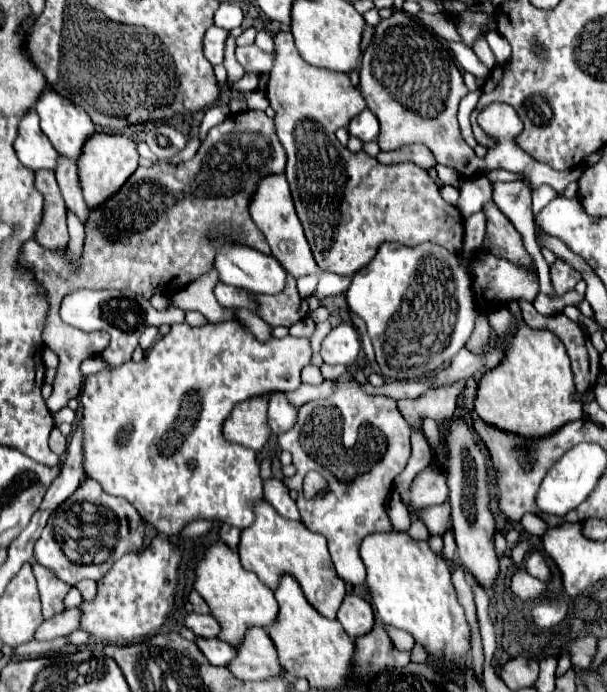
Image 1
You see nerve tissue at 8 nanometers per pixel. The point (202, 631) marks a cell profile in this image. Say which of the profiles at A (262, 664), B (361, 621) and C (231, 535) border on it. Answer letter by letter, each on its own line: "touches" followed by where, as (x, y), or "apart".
A: apart
B: apart
C: apart

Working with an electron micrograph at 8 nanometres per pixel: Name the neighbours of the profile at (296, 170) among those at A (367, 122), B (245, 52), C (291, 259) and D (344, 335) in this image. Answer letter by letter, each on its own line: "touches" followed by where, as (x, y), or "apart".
A: touches (354, 116)
B: touches (273, 61)
C: touches (301, 223)
D: apart

